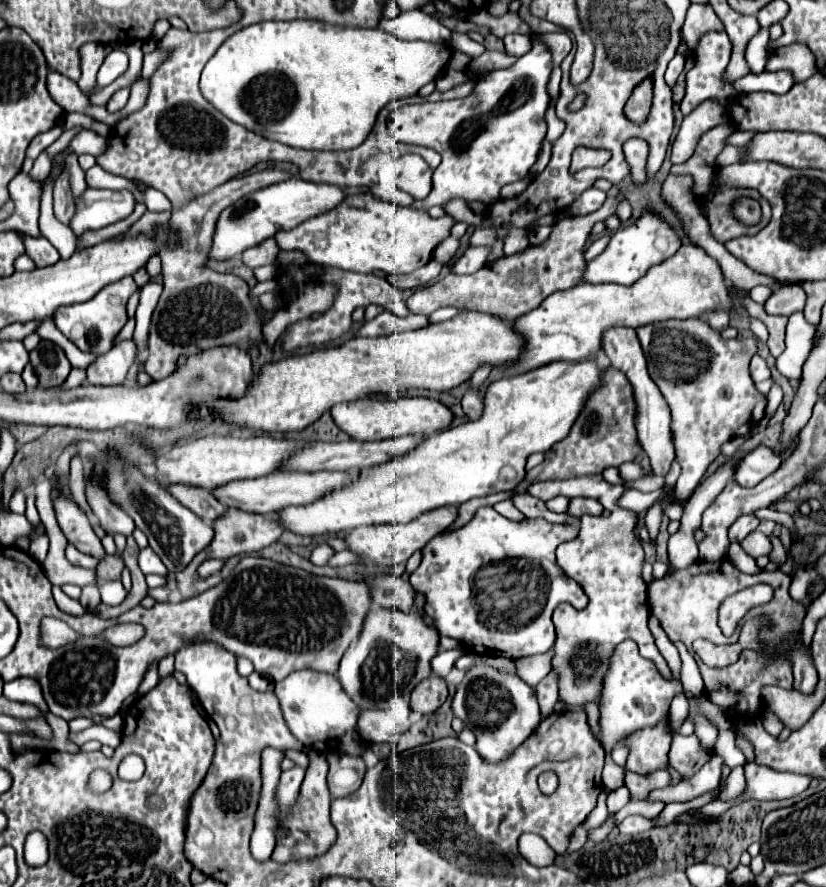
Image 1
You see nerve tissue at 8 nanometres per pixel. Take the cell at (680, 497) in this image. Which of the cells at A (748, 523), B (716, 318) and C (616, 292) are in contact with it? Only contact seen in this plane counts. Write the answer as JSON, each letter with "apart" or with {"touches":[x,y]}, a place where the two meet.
{"A":"apart","B":{"touches":[711,325]},"C":{"touches":[670,319]}}

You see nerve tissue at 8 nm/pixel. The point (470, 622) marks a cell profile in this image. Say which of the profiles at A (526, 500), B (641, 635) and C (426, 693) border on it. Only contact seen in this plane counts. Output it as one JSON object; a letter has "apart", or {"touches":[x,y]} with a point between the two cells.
{"A":{"touches":[546,520]},"B":{"touches":[572,579]},"C":"apart"}

